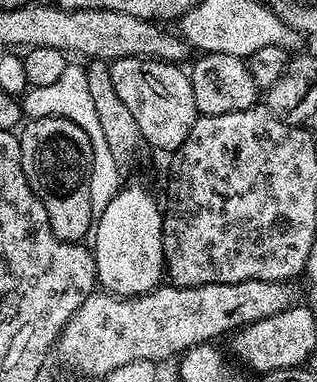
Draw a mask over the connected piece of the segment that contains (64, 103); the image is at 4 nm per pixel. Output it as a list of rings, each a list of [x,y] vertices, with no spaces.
[[[70,65],[63,69],[63,74],[51,85],[42,87],[29,87],[21,99],[22,112],[29,119],[42,119],[48,115],[63,117],[67,121],[75,121],[83,133],[91,141],[91,165],[89,166],[89,196],[91,197],[91,213],[96,217],[107,209],[107,204],[115,193],[121,190],[123,180],[121,180],[122,164],[111,157],[111,149],[107,146],[107,141],[103,137],[103,128],[99,126],[99,116],[95,113],[95,105],[91,102],[91,92],[87,89],[87,73],[85,67]]]

